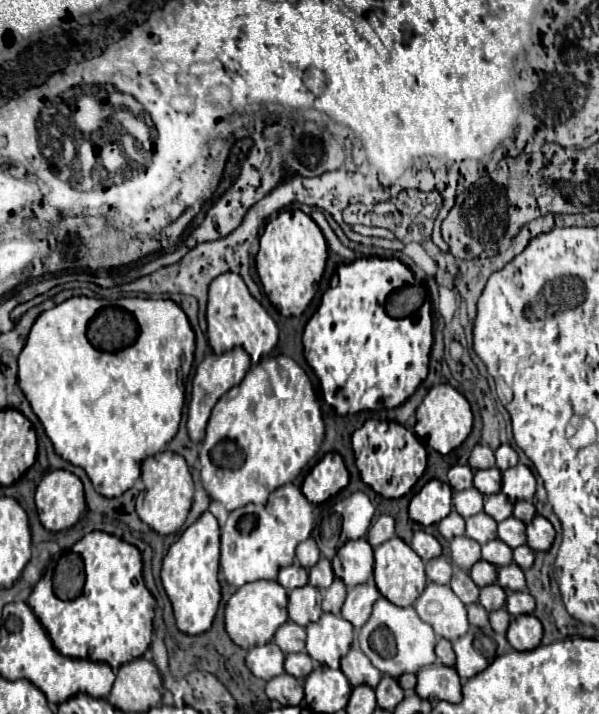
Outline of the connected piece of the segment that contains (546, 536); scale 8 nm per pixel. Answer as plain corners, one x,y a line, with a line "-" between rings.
535,516
533,522
527,524
527,546
533,548
535,552
549,550
553,538
555,538
555,530
547,518

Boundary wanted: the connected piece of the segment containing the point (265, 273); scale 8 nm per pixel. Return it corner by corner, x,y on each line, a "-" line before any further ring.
285,210
273,218
259,240
255,268
265,294
283,316
301,316
315,296
317,282
323,276
327,260
327,242
319,226
301,210

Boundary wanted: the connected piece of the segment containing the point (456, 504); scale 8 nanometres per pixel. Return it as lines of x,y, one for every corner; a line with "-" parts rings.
469,488
469,490
461,490
461,492
453,492
453,508
463,516
469,518
473,514
479,514
483,510
483,494
477,488

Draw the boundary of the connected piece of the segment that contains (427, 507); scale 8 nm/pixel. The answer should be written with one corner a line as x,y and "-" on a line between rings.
439,480
427,482
409,502
409,516
421,526
431,526
451,512
451,486

